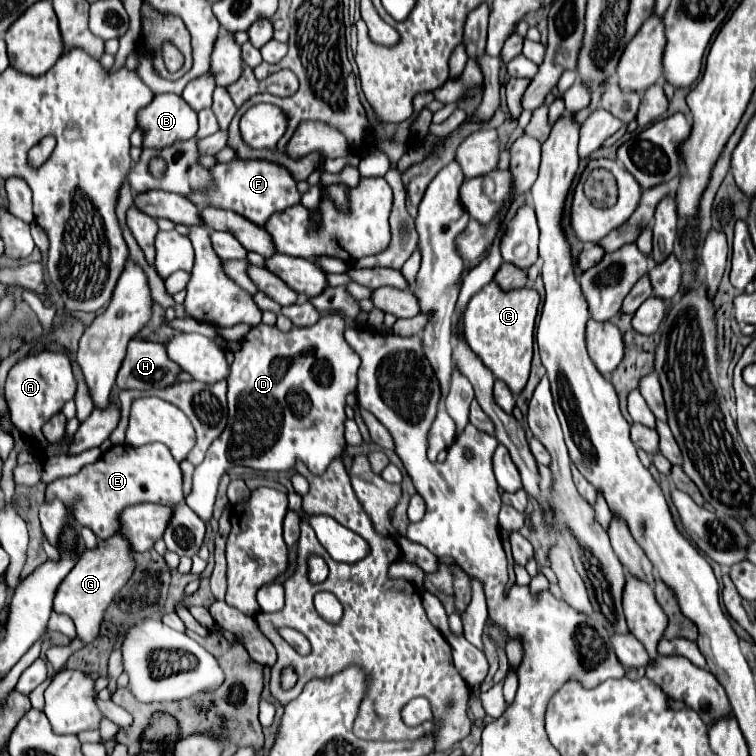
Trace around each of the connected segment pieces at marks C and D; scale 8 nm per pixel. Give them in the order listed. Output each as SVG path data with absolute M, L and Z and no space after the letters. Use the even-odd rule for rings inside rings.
M497 283L485 285L475 293L463 315L463 335L473 353L483 365L501 381L505 381L513 395L519 395L527 383L531 355L533 355L533 325L539 307L539 293L535 289L501 291Z
M327 313L311 327L293 327L283 333L259 323L243 335L227 377L227 429L209 447L203 463L195 467L193 487L185 497L185 503L203 521L211 519L221 475L235 465L285 471L301 459L311 473L319 475L335 457L341 457L345 449L345 397L355 391L359 369L359 355L349 347L343 331L343 315Z

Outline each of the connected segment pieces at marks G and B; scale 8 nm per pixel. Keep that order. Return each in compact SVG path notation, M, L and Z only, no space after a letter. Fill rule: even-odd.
M117 533L105 541L99 539L95 549L81 551L77 565L55 593L53 611L71 617L77 629L77 637L83 641L83 645L87 645L99 635L99 625L105 609L109 607L117 591L127 583L131 573L133 573L133 555L129 551L129 543L125 543L125 539L121 539L121 535Z
M155 95L149 107L137 113L137 129L143 133L143 149L165 149L197 133L197 113L181 95Z

